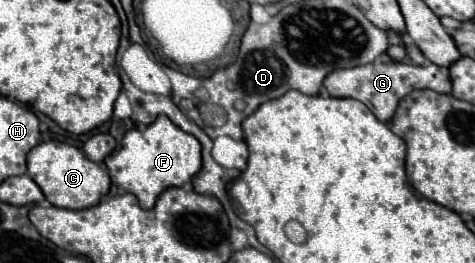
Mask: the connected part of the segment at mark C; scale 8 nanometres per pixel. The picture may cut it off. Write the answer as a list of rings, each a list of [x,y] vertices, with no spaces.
[[[55,141],[39,143],[27,153],[27,173],[39,185],[51,205],[65,209],[93,207],[93,203],[99,203],[107,195],[111,185],[109,173],[99,167],[99,163],[89,161],[81,149]]]

